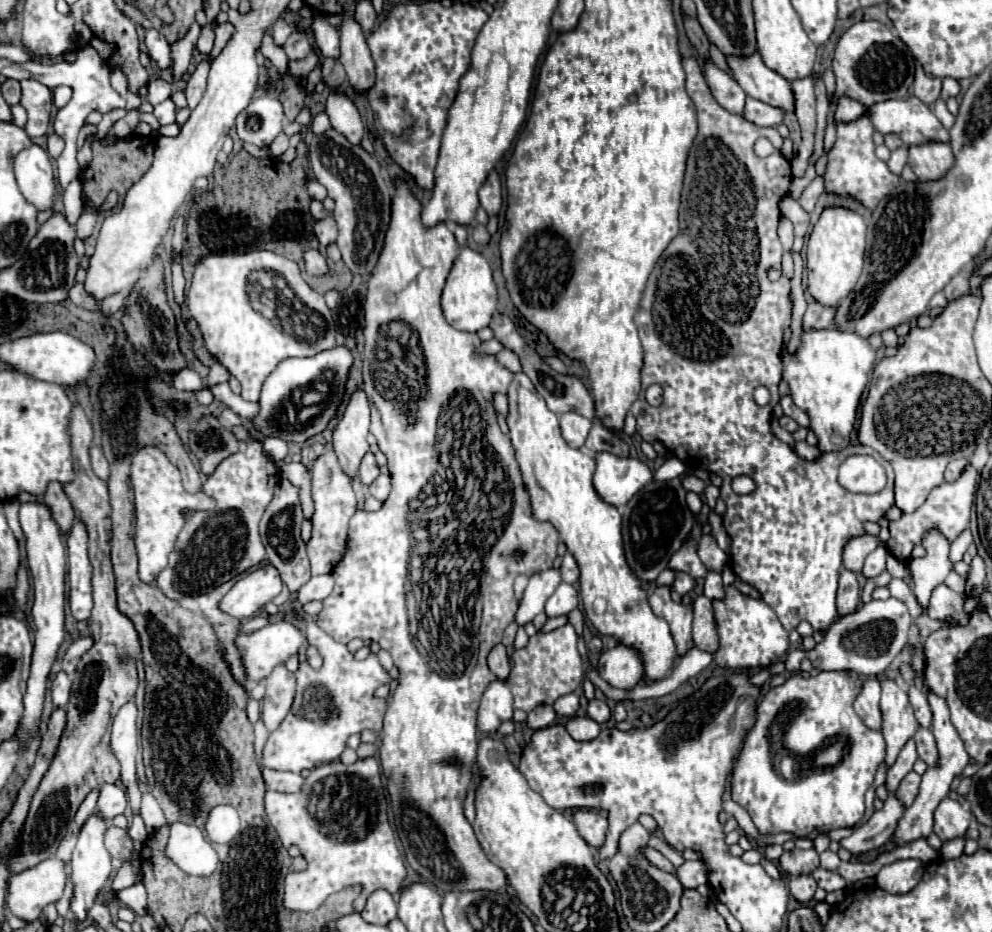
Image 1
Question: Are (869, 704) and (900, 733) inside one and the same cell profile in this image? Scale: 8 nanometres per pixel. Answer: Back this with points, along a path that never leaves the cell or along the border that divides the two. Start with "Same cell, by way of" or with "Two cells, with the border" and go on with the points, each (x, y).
Two cells, with the border (880, 681), (880, 687), (882, 690), (880, 695), (880, 709), (883, 715), (883, 725), (880, 727), (880, 731)

